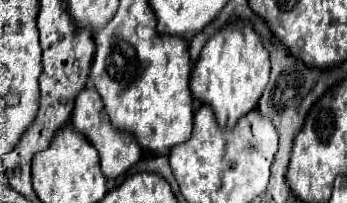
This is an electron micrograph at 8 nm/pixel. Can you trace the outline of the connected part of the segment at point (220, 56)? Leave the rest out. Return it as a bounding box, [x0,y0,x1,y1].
[191,20,269,128]

